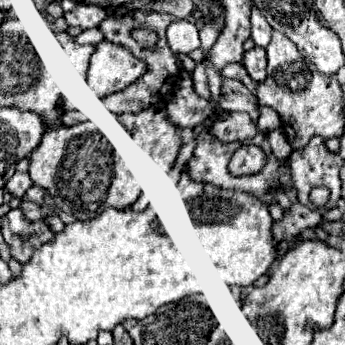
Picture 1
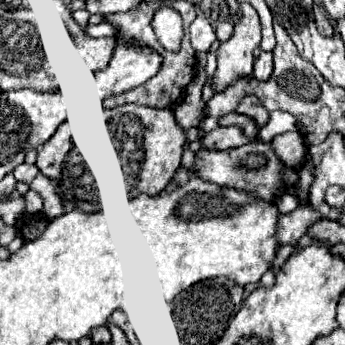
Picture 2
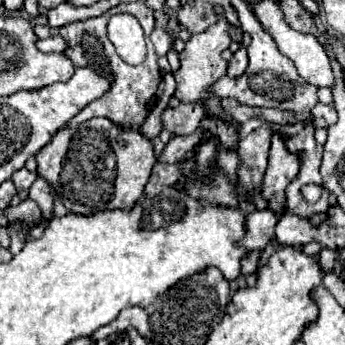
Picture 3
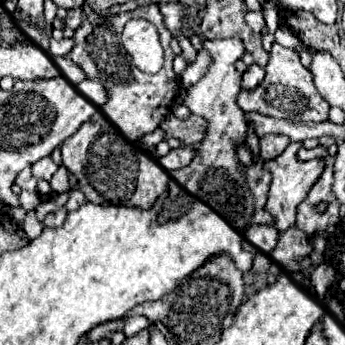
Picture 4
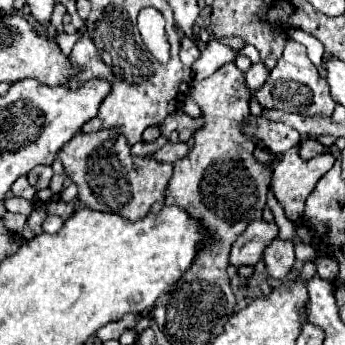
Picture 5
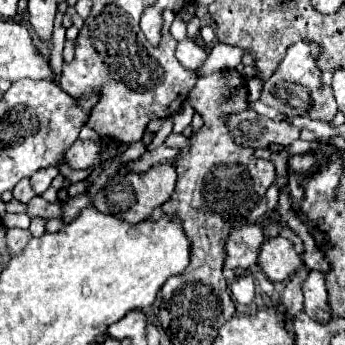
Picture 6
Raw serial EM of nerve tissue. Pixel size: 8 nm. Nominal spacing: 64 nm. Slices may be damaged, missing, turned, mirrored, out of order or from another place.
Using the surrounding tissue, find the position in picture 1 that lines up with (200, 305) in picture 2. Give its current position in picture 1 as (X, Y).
(178, 320)

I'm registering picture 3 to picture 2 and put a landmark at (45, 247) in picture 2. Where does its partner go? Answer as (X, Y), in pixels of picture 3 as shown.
(45, 249)

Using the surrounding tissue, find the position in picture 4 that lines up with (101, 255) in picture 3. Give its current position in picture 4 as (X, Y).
(119, 245)

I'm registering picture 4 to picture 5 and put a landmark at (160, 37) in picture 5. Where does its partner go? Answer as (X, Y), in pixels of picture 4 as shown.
(150, 46)

